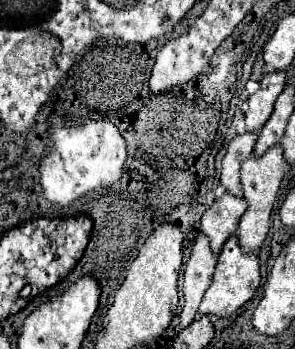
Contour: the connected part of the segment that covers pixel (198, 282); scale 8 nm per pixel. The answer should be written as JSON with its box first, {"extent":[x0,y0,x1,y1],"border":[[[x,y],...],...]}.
{"extent":[181,234,217,326],"border":[[[199,234],[191,248],[191,258],[183,272],[183,310],[181,310],[181,326],[187,326],[195,320],[197,308],[203,300],[203,294],[207,286],[211,284],[213,272],[215,272],[217,258],[209,248],[209,238],[205,234]]]}

